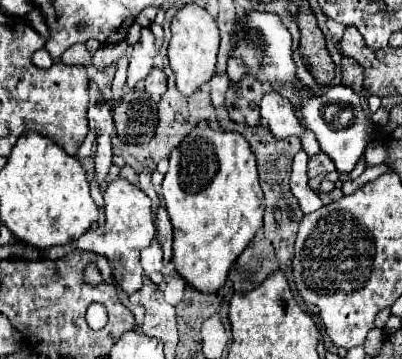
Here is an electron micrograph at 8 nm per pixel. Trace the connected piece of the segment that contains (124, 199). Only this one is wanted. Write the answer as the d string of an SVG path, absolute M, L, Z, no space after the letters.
M118 177L104 191L104 201L106 201L106 223L104 225L86 231L74 243L51 247L46 251L46 255L50 260L57 260L73 249L104 255L110 263L110 269L116 281L124 289L124 293L132 295L134 291L142 287L142 279L144 279L144 271L140 265L140 251L152 243L154 233L156 233L156 225L152 221L152 211L150 211L150 199L142 193L142 189Z

